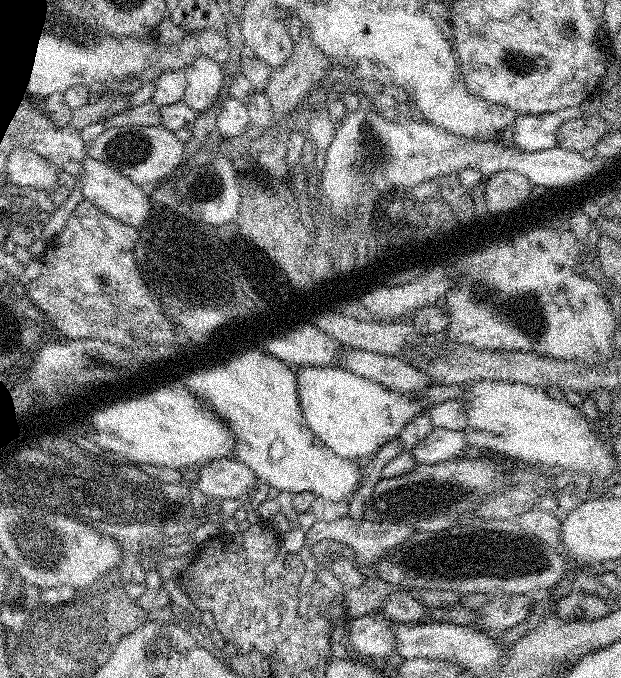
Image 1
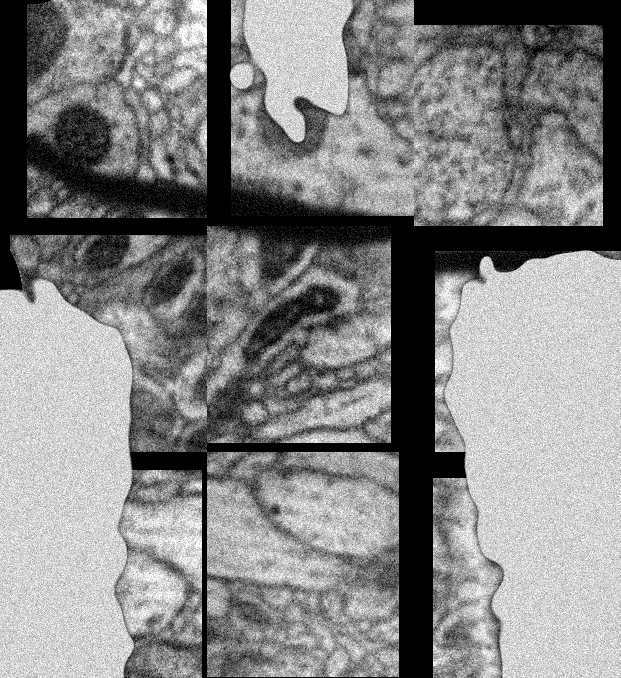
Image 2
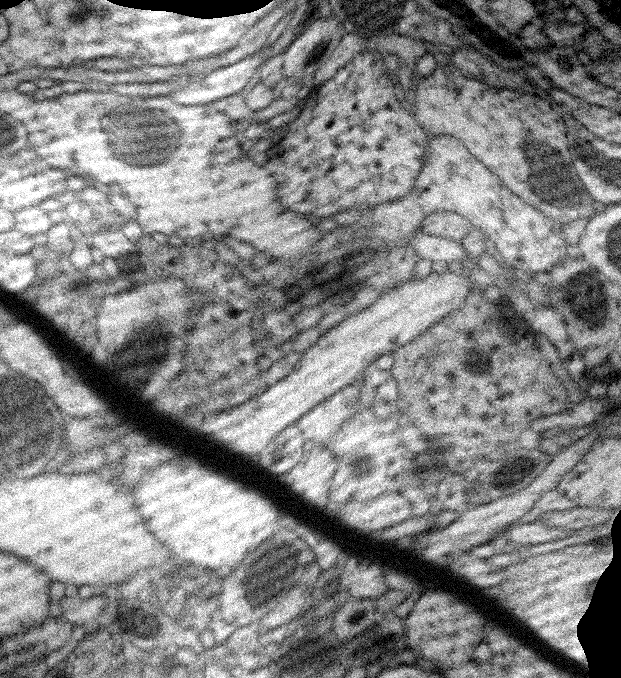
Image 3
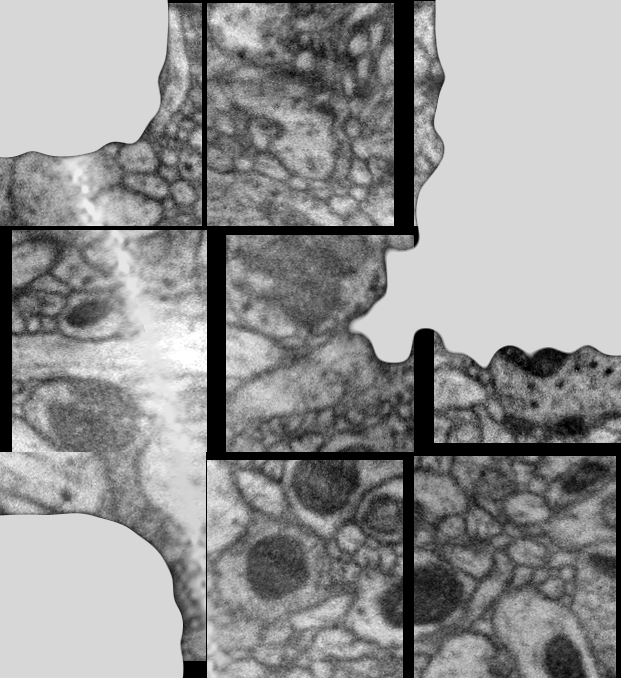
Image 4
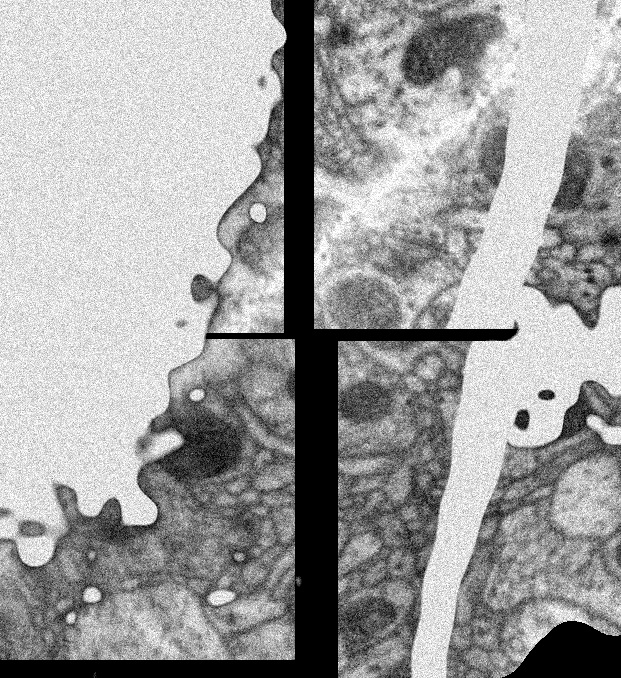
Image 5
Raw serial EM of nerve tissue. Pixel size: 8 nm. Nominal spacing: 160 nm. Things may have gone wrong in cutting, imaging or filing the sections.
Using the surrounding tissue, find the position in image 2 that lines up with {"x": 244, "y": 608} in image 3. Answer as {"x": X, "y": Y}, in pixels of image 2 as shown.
{"x": 364, "y": 600}

